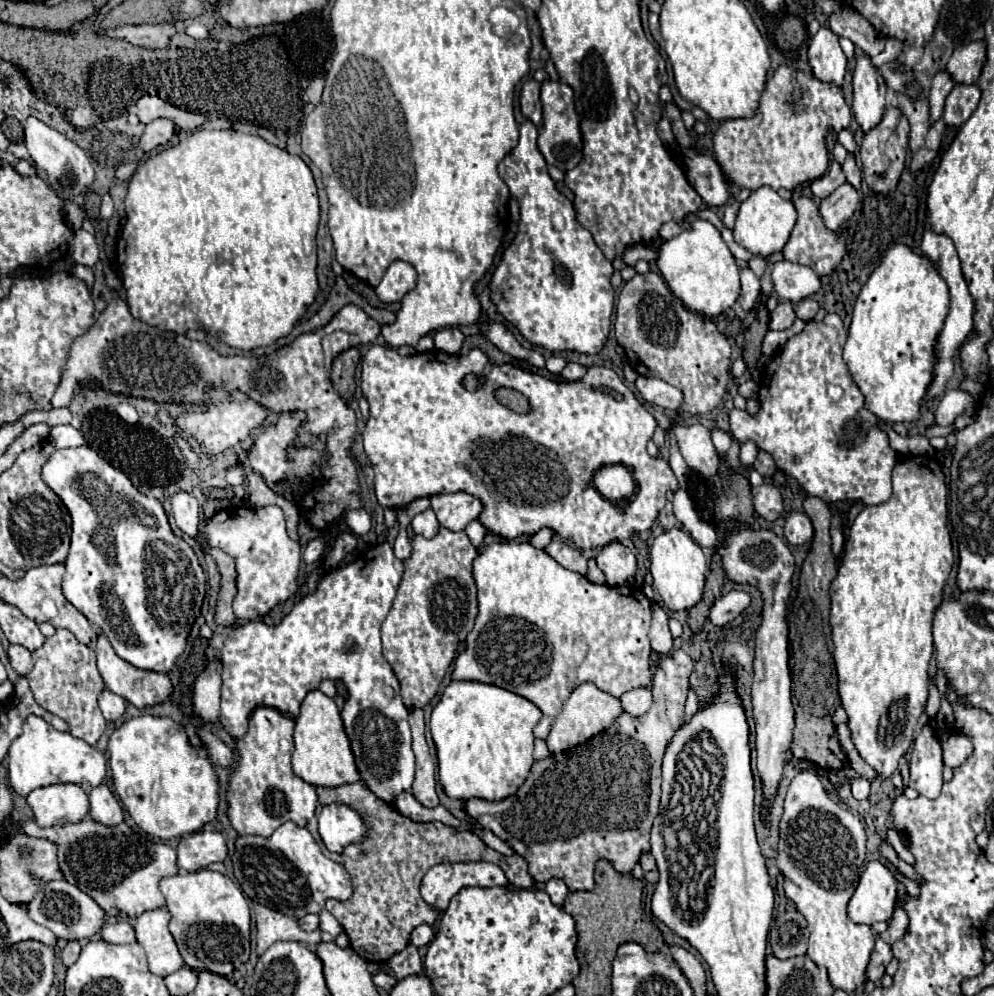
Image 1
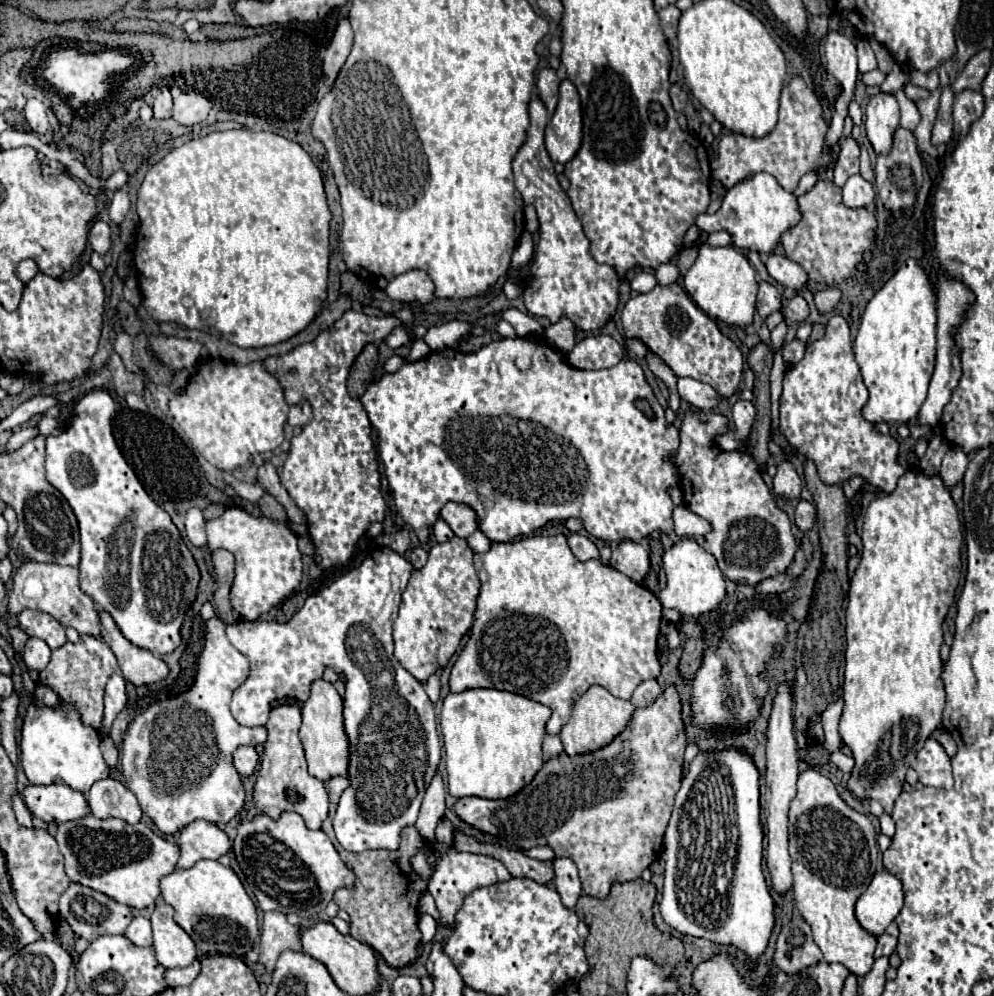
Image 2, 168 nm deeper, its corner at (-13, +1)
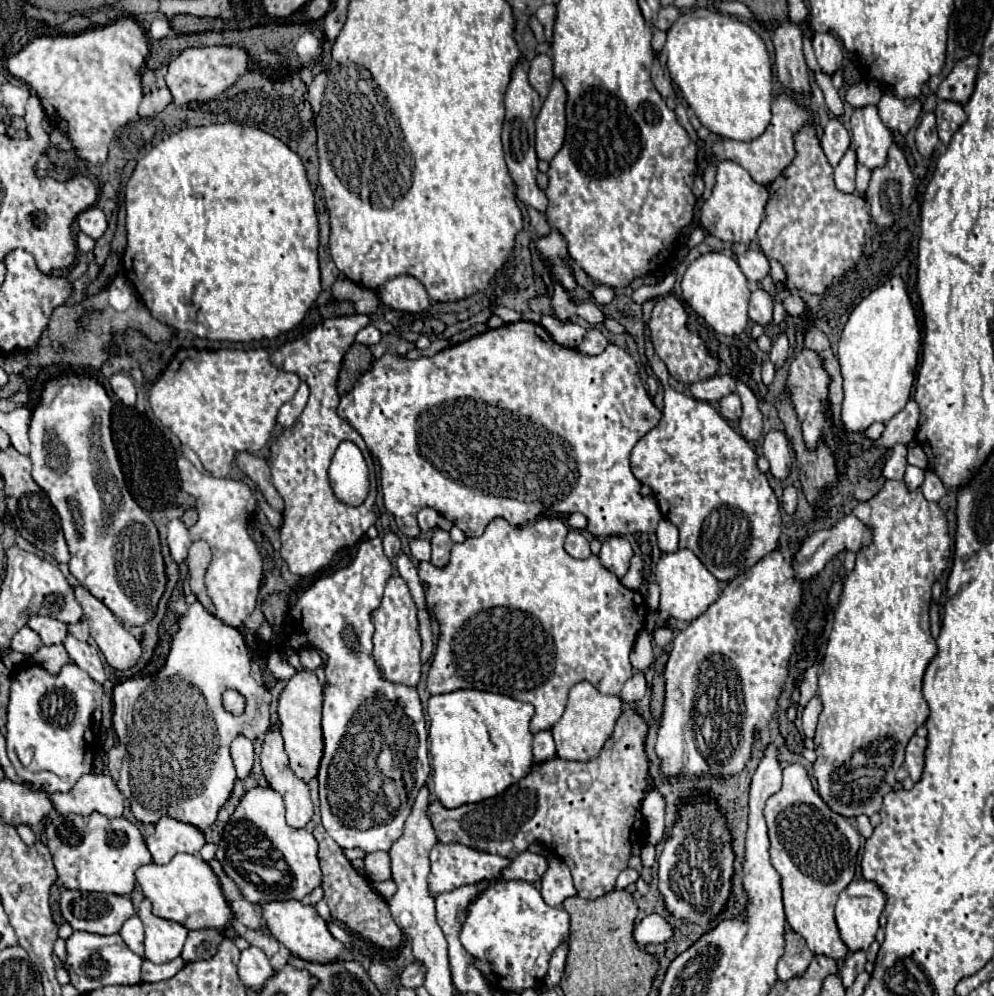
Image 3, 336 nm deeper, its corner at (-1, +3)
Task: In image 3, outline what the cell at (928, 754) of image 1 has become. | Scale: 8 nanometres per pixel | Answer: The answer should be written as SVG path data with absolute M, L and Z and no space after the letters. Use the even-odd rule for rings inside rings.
M914 735L908 741L906 747L906 759L904 759L904 769L910 773L910 779L916 783L922 777L924 769L924 749L926 749L926 739Z

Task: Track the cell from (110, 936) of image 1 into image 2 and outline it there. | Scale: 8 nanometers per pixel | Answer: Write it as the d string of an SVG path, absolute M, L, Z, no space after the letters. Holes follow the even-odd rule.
M142 915L134 917L132 923L128 925L126 933L124 933L134 945L140 945L140 947L148 947L152 945L152 929L150 929L150 921Z

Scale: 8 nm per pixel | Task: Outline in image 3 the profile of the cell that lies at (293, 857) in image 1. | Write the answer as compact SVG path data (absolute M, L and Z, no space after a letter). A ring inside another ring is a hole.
M258 785L246 791L226 823L216 859L222 863L226 875L236 881L242 895L250 903L286 899L302 901L314 887L322 883L316 851L318 843L312 833L306 829L294 829L284 821L282 795L268 785Z

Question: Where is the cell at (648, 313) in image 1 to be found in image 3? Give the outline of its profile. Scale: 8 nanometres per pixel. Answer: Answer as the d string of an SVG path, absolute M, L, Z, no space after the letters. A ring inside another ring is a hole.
M668 295L666 299L660 299L654 305L652 319L650 319L650 331L652 331L652 341L654 341L656 353L666 363L670 375L676 381L690 385L690 383L704 381L704 379L712 377L718 371L718 359L708 353L704 341L698 335L688 331L688 327L686 327L686 311L684 311L682 303L674 295Z

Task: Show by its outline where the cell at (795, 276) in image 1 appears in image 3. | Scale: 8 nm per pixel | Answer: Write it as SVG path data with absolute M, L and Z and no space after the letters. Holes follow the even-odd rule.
M760 249L744 251L744 253L736 255L736 261L748 281L762 281L770 273L768 257Z

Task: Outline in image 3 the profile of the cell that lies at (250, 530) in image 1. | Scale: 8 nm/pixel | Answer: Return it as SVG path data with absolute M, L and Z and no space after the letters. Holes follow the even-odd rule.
M184 455L176 459L176 469L182 481L182 489L196 499L198 521L190 527L192 541L204 539L212 549L212 561L208 565L204 583L208 597L216 605L216 617L232 627L242 627L246 617L256 607L260 581L266 571L272 569L272 547L268 547L268 559L264 561L254 539L246 531L246 519L236 511L236 493L254 493L246 483L234 479L214 479L200 473Z

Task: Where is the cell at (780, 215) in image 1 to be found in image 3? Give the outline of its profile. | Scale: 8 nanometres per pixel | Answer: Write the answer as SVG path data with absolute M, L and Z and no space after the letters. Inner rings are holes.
M720 161L716 165L716 183L712 189L712 195L708 201L702 205L702 215L700 223L704 229L730 243L750 243L756 239L756 231L764 219L764 207L768 201L768 191L764 185L758 185L746 169L742 169L734 161Z

